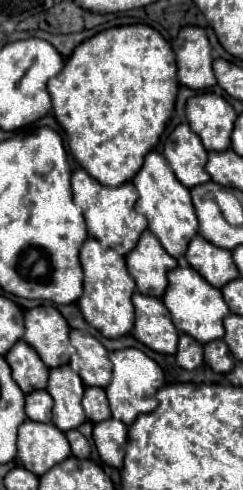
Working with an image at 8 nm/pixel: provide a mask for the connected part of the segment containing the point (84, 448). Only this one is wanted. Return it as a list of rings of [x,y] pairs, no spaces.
[[[78,430],[66,432],[66,438],[68,438],[70,446],[72,446],[72,454],[74,456],[78,456],[78,458],[88,458],[90,456],[90,444]]]

